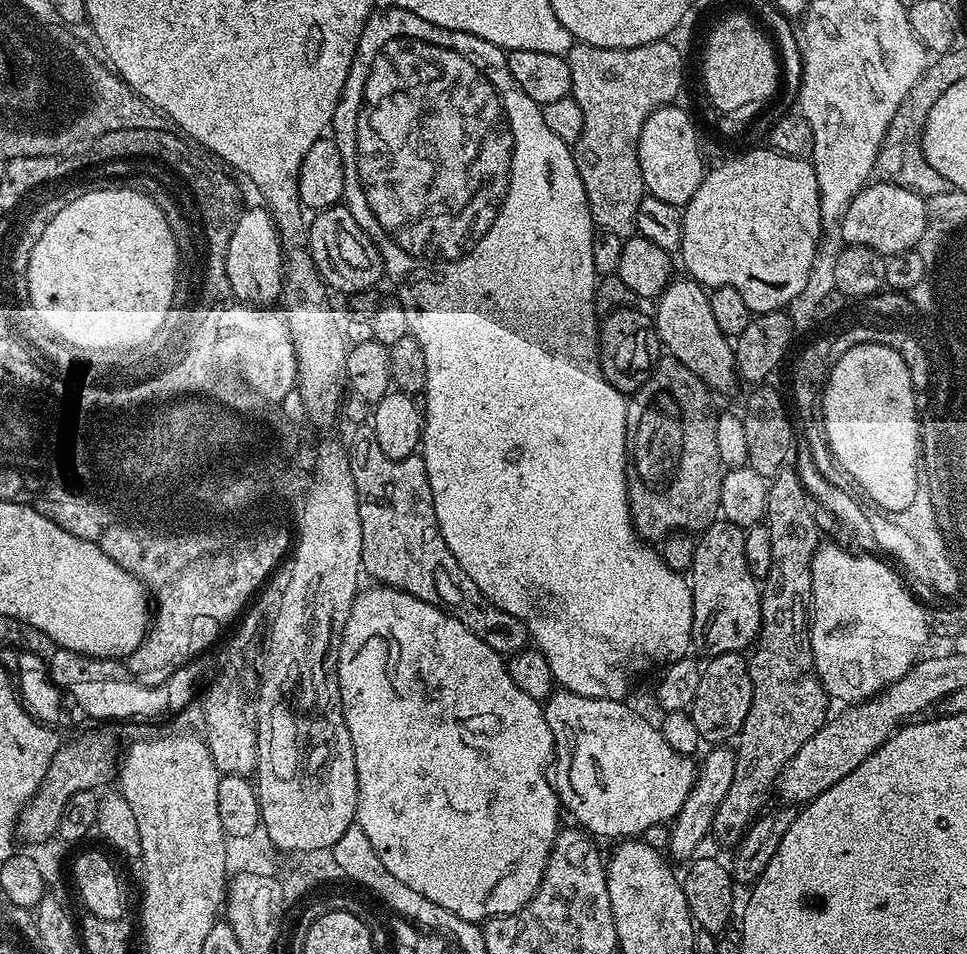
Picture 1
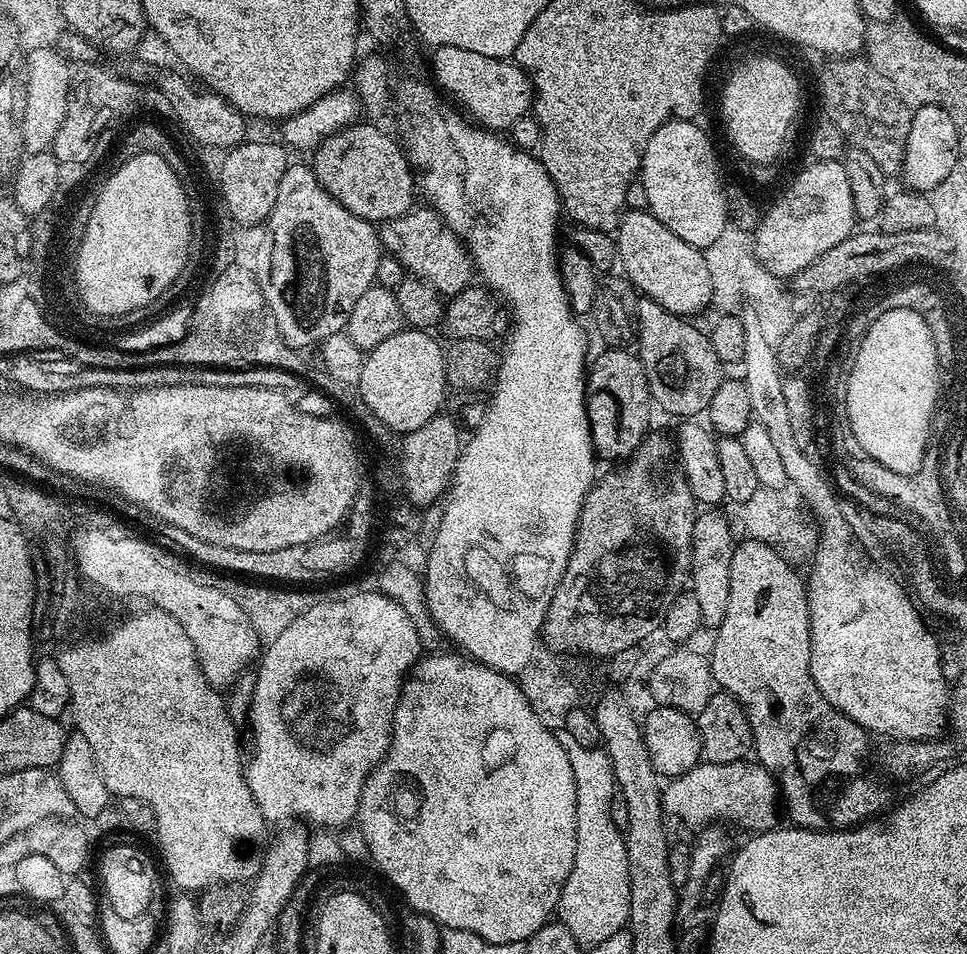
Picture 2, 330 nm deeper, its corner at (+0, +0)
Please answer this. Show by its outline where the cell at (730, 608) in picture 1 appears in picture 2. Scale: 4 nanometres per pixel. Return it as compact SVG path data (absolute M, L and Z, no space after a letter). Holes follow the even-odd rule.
M745 539L737 543L730 565L730 598L726 614L715 629L717 659L713 681L744 707L752 727L755 759L780 785L782 808L797 828L831 832L855 828L885 811L888 792L871 784L864 772L869 733L858 722L844 716L819 692L811 677L811 628L808 590L797 570L780 553L762 541Z

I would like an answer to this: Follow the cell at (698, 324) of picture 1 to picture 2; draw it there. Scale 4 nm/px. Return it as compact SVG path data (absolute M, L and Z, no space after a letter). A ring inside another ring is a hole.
M625 211L614 237L619 267L624 267L623 275L641 297L685 318L695 317L695 312L713 303L712 278L703 251L690 246L690 242L682 242L651 212Z

